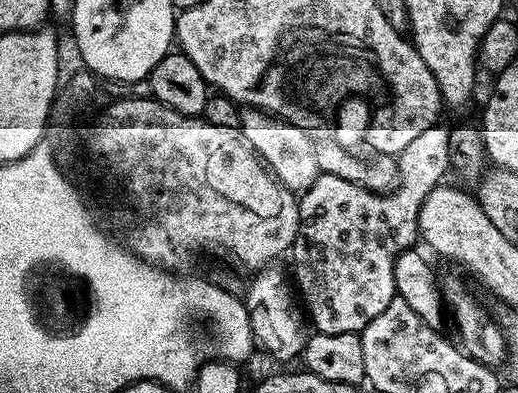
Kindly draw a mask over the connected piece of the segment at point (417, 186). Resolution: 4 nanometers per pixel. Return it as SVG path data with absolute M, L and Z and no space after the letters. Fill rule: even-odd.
M436 123L428 127L405 151L398 154L399 184L384 195L373 193L359 184L349 183L337 175L320 173L313 187L304 192L299 202L299 236L292 246L293 279L302 297L308 318L315 326L314 330L323 334L359 333L377 315L385 311L397 295L393 267L400 254L412 248L420 238L420 207L424 199L444 180L443 177L453 165L451 148L451 129Z

